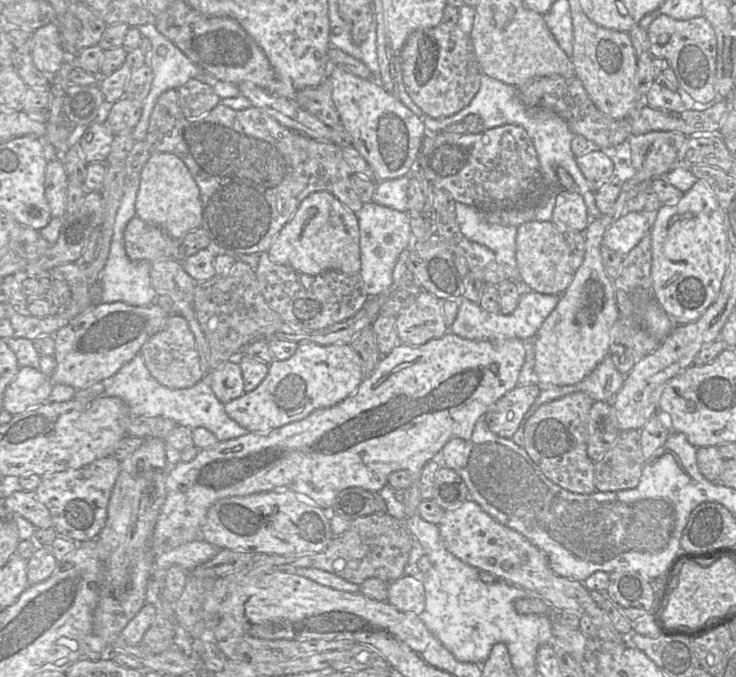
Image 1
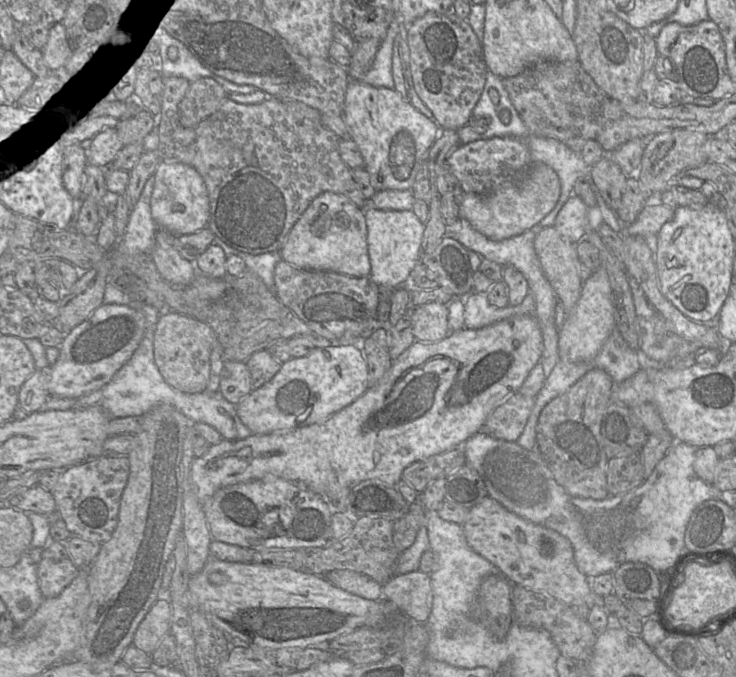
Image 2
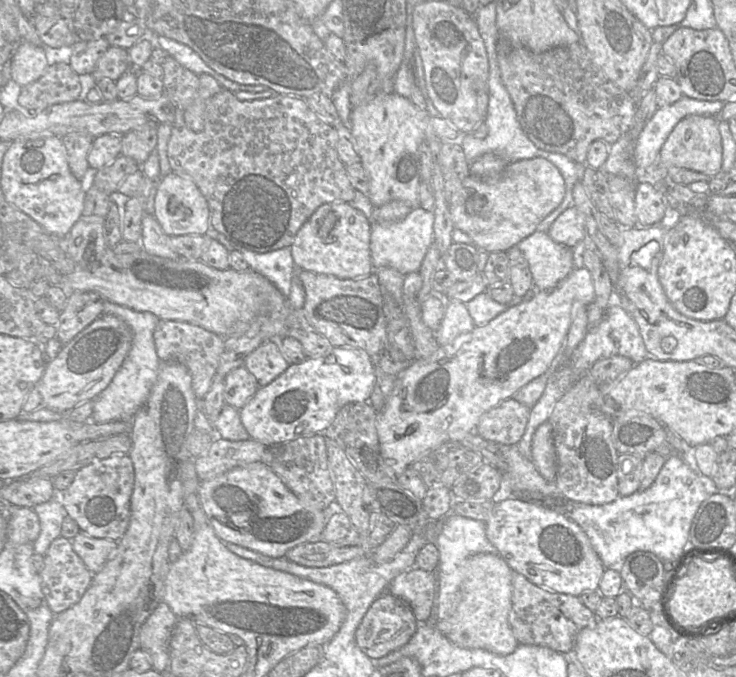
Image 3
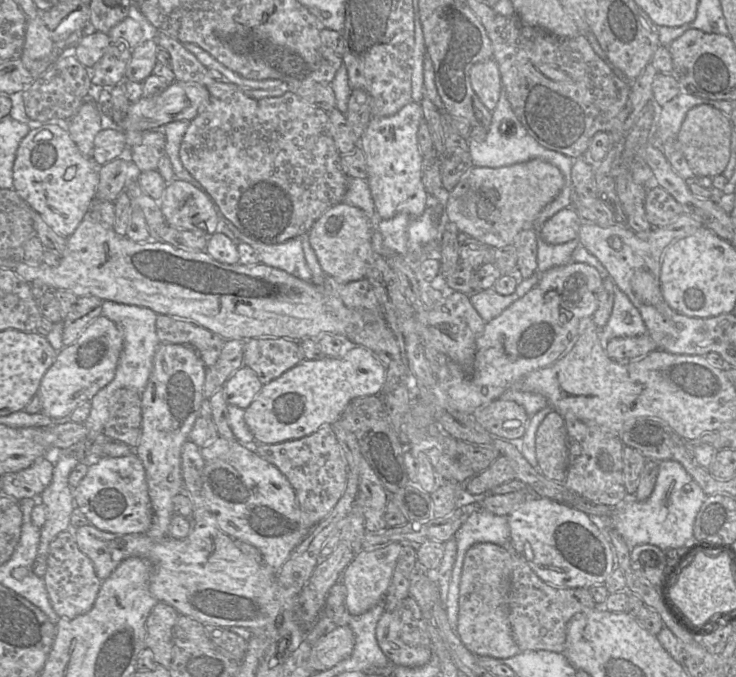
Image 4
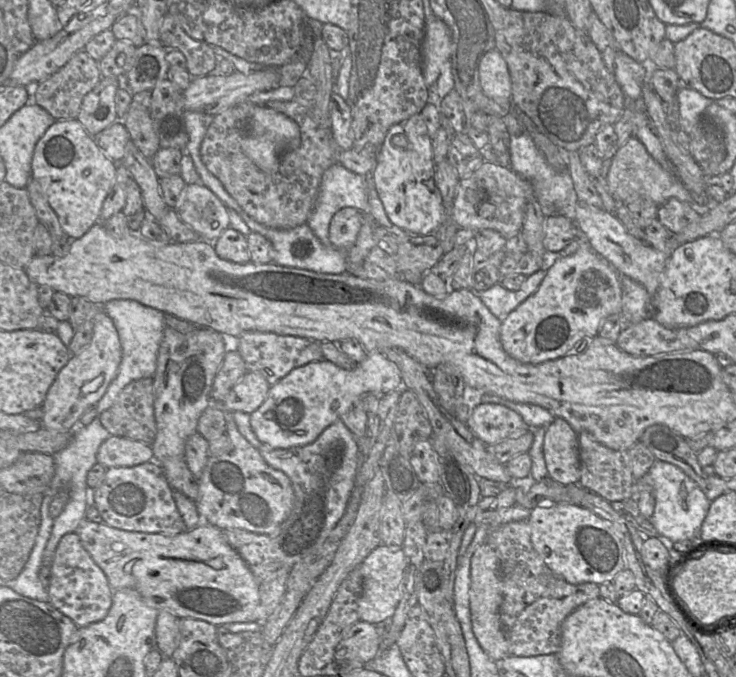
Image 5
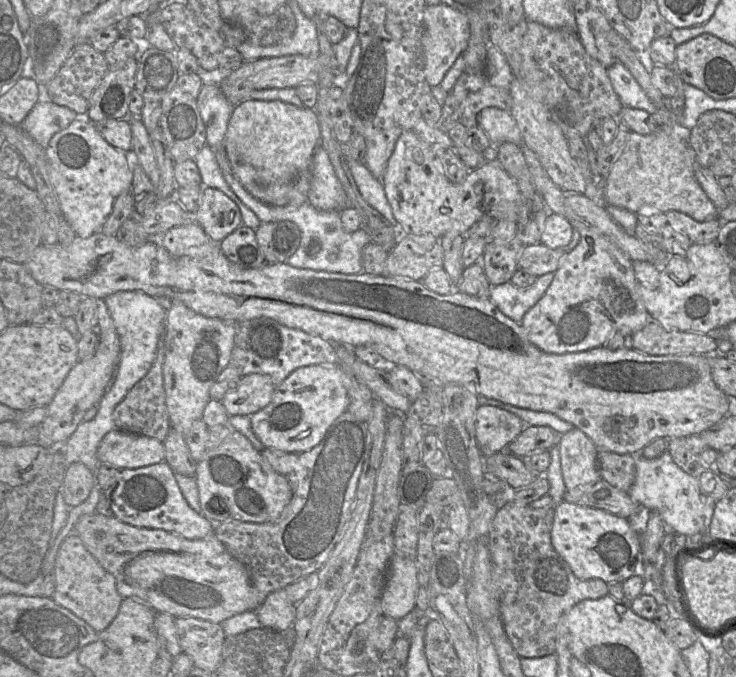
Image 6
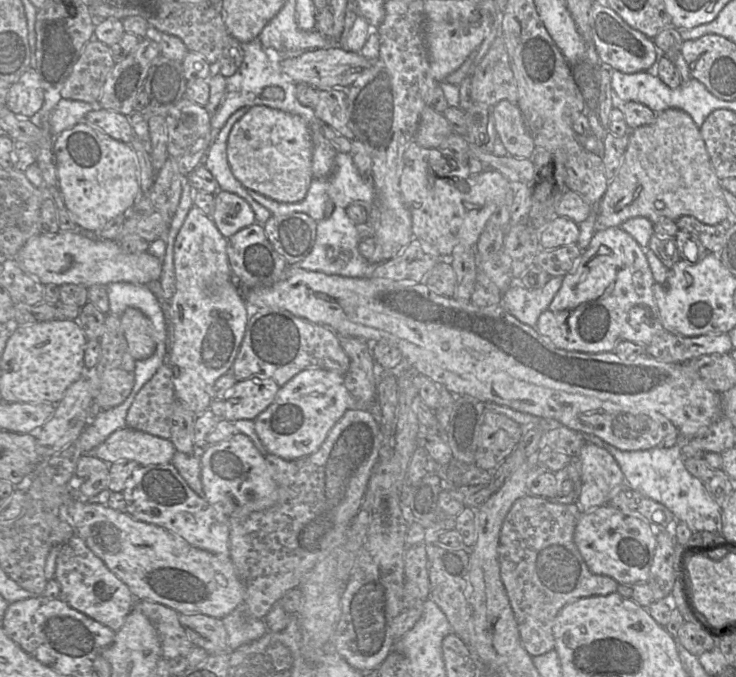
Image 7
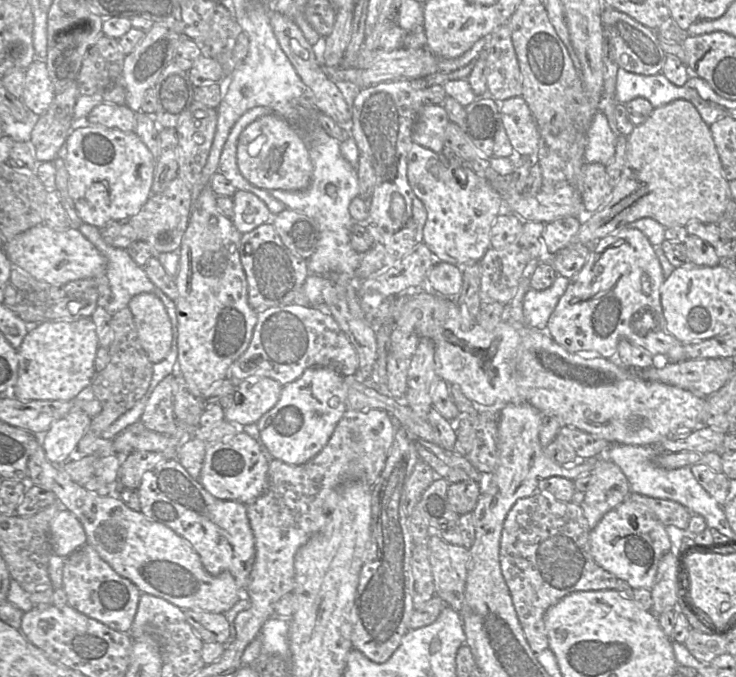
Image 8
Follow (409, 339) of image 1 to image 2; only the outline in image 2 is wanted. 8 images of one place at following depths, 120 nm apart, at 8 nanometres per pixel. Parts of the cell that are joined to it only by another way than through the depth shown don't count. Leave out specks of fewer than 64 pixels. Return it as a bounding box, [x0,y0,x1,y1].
[410,302,449,343]

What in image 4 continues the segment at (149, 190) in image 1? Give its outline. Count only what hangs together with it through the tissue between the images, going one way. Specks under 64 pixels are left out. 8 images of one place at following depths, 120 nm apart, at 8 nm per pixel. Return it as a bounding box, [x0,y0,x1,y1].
[159,179,220,237]

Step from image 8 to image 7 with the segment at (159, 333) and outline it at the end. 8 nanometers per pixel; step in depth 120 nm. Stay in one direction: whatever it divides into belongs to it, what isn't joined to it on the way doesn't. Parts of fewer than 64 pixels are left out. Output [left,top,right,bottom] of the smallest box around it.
[121,307,156,360]

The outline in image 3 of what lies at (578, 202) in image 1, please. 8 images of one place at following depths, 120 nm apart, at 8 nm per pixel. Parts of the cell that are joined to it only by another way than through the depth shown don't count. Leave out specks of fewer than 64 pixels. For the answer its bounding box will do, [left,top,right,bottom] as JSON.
[547,205,584,248]

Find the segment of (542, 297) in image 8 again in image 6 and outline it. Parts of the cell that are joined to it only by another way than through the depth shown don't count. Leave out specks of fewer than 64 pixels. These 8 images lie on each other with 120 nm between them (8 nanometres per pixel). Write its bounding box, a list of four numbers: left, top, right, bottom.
[488,272,553,323]

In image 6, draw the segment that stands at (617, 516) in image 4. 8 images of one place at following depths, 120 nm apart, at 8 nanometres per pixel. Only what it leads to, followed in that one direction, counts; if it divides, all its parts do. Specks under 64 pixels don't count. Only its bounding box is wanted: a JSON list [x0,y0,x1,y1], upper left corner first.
[629,450,715,536]

